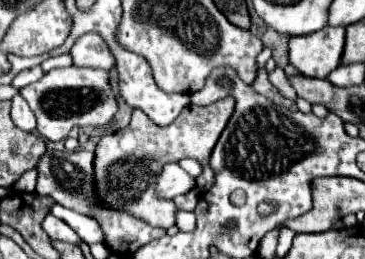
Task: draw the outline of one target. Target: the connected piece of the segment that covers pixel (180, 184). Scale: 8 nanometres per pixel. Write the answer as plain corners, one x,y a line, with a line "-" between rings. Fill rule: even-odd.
168,163
162,167
156,183
156,195
162,199
172,199
176,195
188,193
196,185
194,177
190,177
178,163

